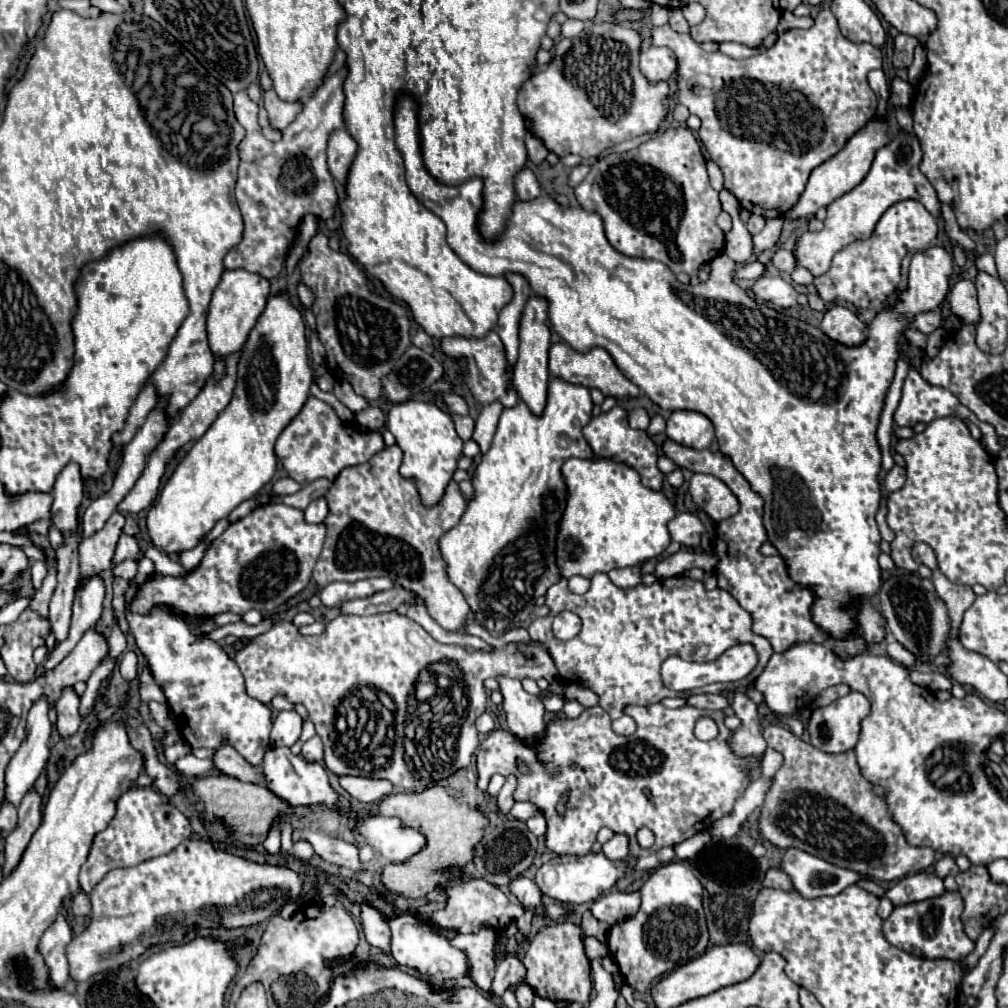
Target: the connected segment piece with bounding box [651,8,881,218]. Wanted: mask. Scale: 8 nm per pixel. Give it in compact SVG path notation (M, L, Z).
M827 8L817 14L809 30L787 30L769 50L747 60L733 60L719 50L705 52L689 34L673 32L669 24L653 28L651 34L655 46L663 44L675 52L679 62L679 102L701 118L699 138L705 150L711 160L719 164L725 176L725 188L733 192L741 208L751 214L777 218L793 208L805 190L811 170L835 156L875 114L877 96L867 84L867 72L881 68L881 50L873 44L855 44L841 36L837 20Z

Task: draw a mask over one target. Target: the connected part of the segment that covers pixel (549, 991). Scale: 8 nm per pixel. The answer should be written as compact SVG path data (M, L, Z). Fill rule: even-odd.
M569 918L539 928L527 952L521 956L521 962L527 970L525 984L531 986L537 996L553 1002L589 1002L591 968L583 948L583 932L581 926L573 924Z

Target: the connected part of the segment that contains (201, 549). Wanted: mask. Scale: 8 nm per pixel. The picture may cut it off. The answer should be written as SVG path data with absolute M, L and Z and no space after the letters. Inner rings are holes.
M203 538L195 548L185 550L185 552L179 552L179 562L181 562L183 568L189 572L189 570L193 570L193 568L201 562L203 554L205 554L205 538Z

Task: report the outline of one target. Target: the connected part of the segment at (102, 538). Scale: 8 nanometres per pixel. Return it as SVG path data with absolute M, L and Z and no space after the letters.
M113 514L103 530L93 534L91 538L81 540L79 544L79 558L81 558L81 580L103 572L105 568L111 568L111 558L117 546L119 536L123 534L125 516Z

